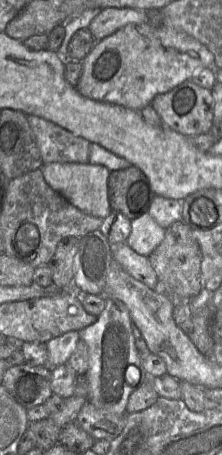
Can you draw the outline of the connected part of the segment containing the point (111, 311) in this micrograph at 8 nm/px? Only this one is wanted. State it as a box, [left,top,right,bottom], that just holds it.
[80,296,151,414]

